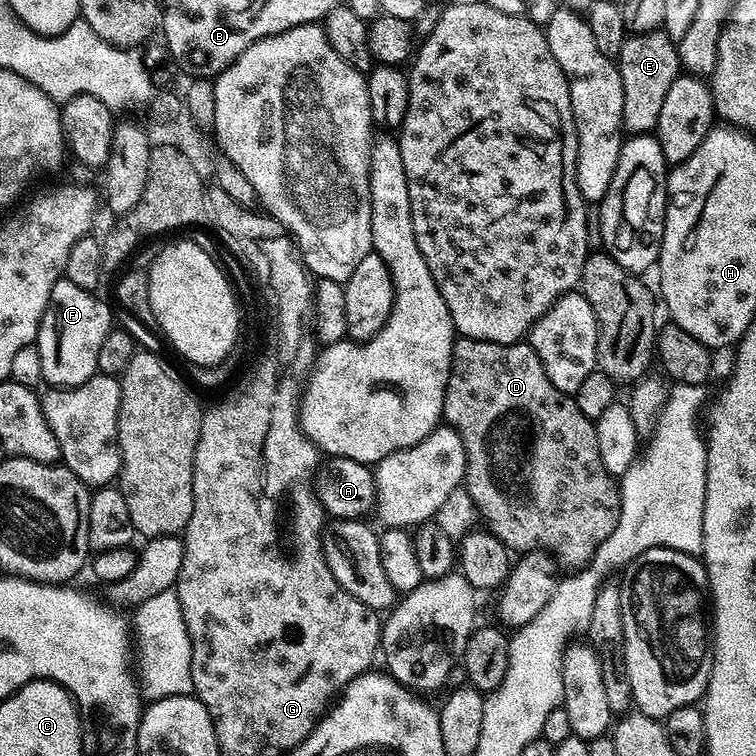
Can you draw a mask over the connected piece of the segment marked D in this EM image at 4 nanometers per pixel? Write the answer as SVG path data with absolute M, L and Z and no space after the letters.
M460 336L452 346L452 373L446 386L444 395L444 415L447 427L455 430L462 438L464 449L466 450L466 470L464 471L463 487L467 488L470 498L476 503L479 515L484 518L487 531L493 536L497 536L513 553L523 554L536 549L544 549L551 552L559 560L561 565L569 564L569 569L579 570L598 550L606 538L614 530L614 526L620 517L620 493L613 479L605 471L598 454L598 434L593 421L578 410L575 395L558 390L550 378L546 378L546 370L534 354L534 350L526 343L499 344L498 342L486 342L485 340L475 340L469 336Z

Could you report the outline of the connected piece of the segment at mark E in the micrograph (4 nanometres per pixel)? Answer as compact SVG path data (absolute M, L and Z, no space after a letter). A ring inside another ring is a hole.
M662 30L638 32L624 37L618 57L618 90L622 94L620 120L632 134L648 134L655 129L670 82L681 75L677 45Z

